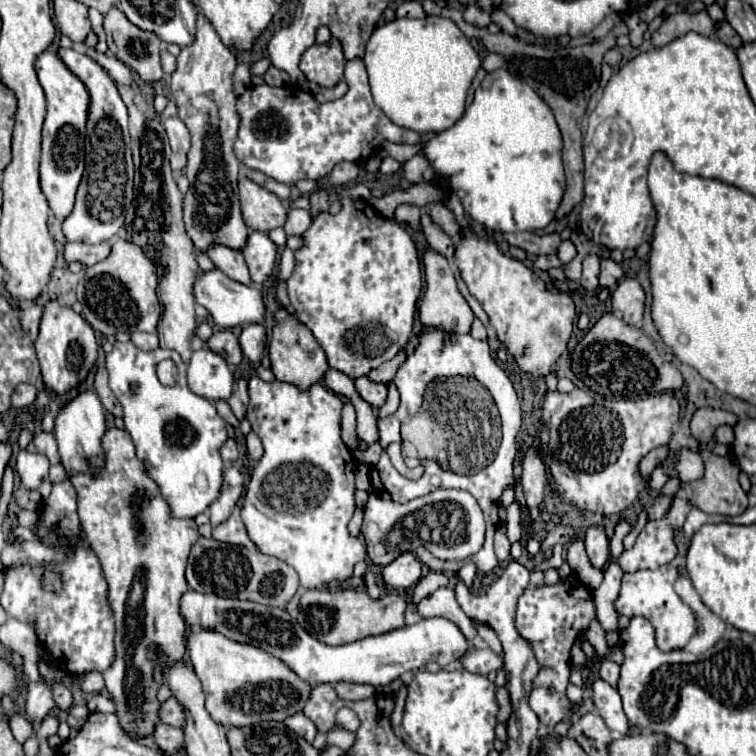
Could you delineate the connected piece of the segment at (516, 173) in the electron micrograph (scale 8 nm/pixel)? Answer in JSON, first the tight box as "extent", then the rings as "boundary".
{"extent":[423,69,563,231],"boundary":[[[507,69],[487,73],[463,119],[423,145],[425,157],[453,187],[473,221],[495,231],[543,229],[563,197],[561,133],[551,109]]]}

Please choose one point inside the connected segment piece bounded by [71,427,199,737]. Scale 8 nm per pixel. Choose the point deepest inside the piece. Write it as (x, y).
(143, 548)

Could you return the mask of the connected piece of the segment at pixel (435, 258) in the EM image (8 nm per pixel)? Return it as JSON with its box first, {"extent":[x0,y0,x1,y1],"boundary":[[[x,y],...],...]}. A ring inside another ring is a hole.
{"extent":[419,249,475,335],"boundary":[[[425,249],[423,253],[423,267],[425,267],[425,281],[427,281],[427,289],[425,289],[425,297],[419,303],[419,319],[423,326],[439,328],[443,333],[449,335],[457,335],[457,333],[469,333],[471,323],[475,319],[469,303],[465,301],[465,297],[461,295],[453,269],[449,265],[449,261],[437,253],[435,249]]]}

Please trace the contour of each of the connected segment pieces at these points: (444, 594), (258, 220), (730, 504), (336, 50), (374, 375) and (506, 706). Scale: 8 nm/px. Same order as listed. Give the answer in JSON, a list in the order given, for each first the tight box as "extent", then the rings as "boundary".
[{"extent":[417,587,475,641],"boundary":[[[439,587],[435,593],[431,593],[429,597],[421,599],[417,605],[419,613],[423,617],[445,617],[449,621],[453,621],[465,635],[469,641],[475,639],[475,629],[471,619],[461,611],[457,599],[455,599],[455,591],[451,587]]]},{"extent":[239,177,287,231],"boundary":[[[239,177],[239,201],[241,213],[249,229],[253,231],[271,231],[283,227],[287,219],[285,203],[265,187],[259,187],[247,177]]]},{"extent":[683,445,747,517],"boundary":[[[701,445],[699,455],[701,455],[701,459],[705,463],[705,475],[701,479],[697,479],[697,481],[691,481],[691,483],[683,485],[685,497],[695,507],[699,507],[701,511],[707,511],[707,513],[719,513],[719,515],[727,515],[727,517],[741,515],[747,509],[747,493],[741,489],[741,485],[737,481],[739,465],[735,463],[735,459],[715,455],[709,449],[709,445]]]},{"extent":[299,39,345,87],"boundary":[[[331,39],[325,45],[311,45],[299,63],[299,69],[305,73],[305,77],[321,87],[333,87],[337,81],[341,81],[343,67],[345,57],[339,39]]]},{"extent":[369,349,407,383],"boundary":[[[401,349],[393,359],[389,359],[387,363],[381,363],[377,369],[373,369],[371,373],[369,373],[369,377],[371,377],[371,381],[381,381],[381,383],[389,383],[393,377],[395,377],[395,373],[397,373],[397,369],[405,363],[405,359],[407,359],[407,353],[405,353],[405,349]]]},{"extent":[497,687,511,723],"boundary":[[[505,687],[497,689],[497,705],[499,705],[497,719],[499,719],[501,723],[507,723],[509,715],[511,715],[511,703],[509,703],[509,695],[507,695],[507,689],[505,689]]]}]

